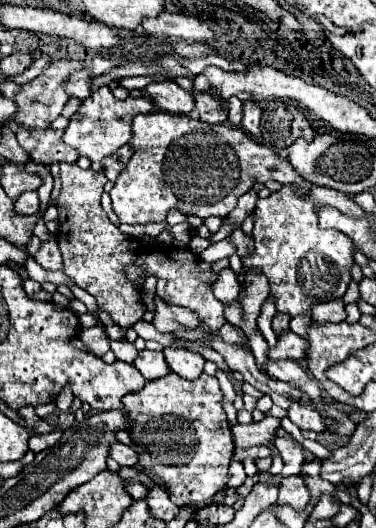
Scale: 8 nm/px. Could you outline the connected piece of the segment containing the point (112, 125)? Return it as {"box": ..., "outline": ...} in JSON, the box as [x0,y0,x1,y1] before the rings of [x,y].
{"box":[63,86,153,162],"outline":[[[107,86],[93,92],[79,110],[69,118],[67,128],[63,130],[63,142],[79,152],[79,156],[89,158],[91,162],[99,162],[105,156],[115,154],[127,140],[131,138],[131,118],[139,112],[151,112],[153,102],[149,98],[127,98],[117,100]]]}

